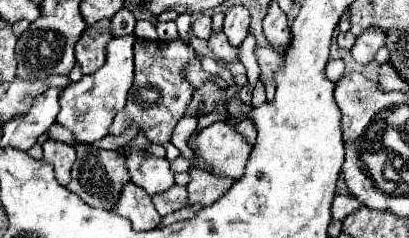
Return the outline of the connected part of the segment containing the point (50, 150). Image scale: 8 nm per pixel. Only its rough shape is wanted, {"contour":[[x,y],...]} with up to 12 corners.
{"contour":[[44,141],[44,161],[52,163],[58,183],[70,181],[76,149]]}

